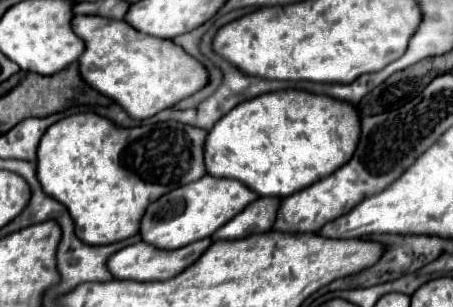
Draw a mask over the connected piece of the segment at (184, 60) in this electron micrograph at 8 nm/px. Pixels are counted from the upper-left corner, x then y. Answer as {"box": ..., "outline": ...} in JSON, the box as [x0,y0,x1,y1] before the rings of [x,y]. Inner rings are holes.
{"box":[71,16,207,120],"outline":[[[75,16],[71,28],[85,44],[85,50],[77,58],[83,82],[99,94],[115,100],[135,120],[151,118],[207,84],[207,70],[195,58],[185,54],[171,40],[145,36],[123,20]]]}

